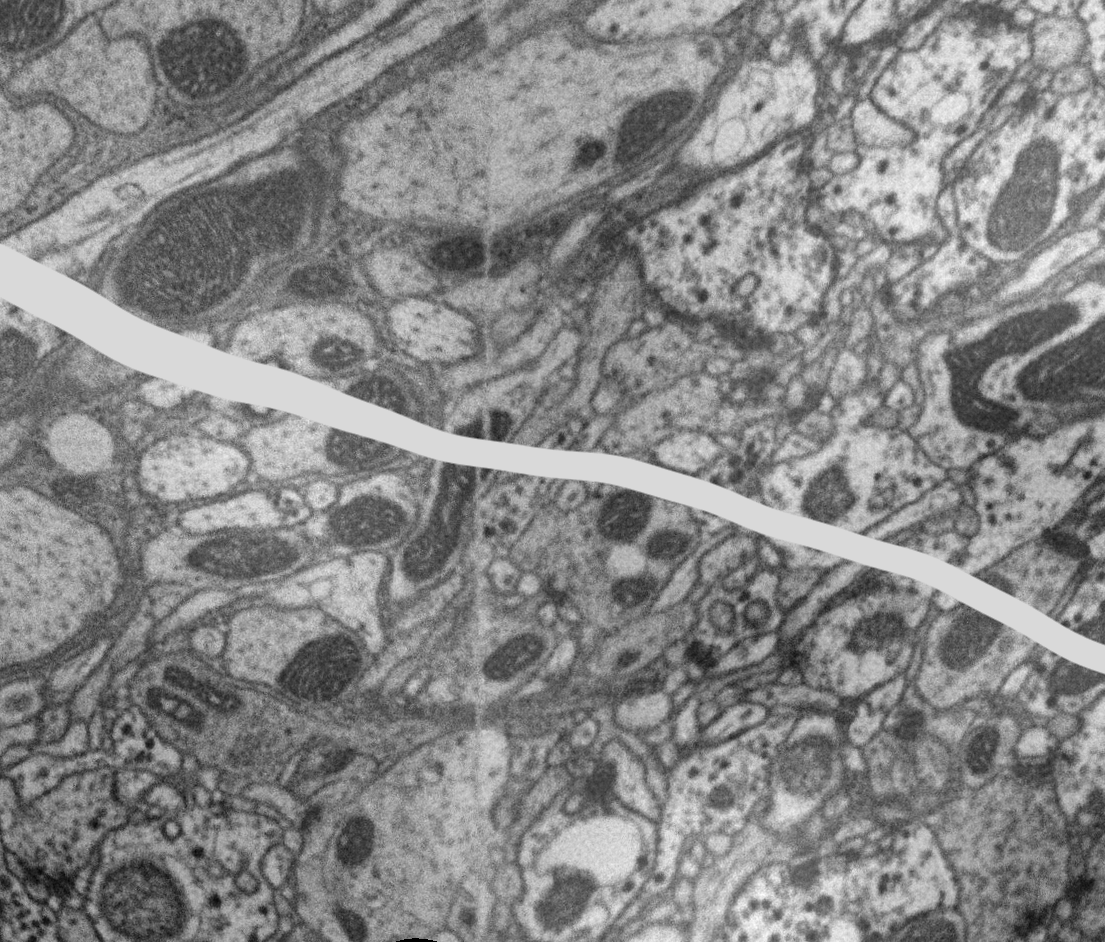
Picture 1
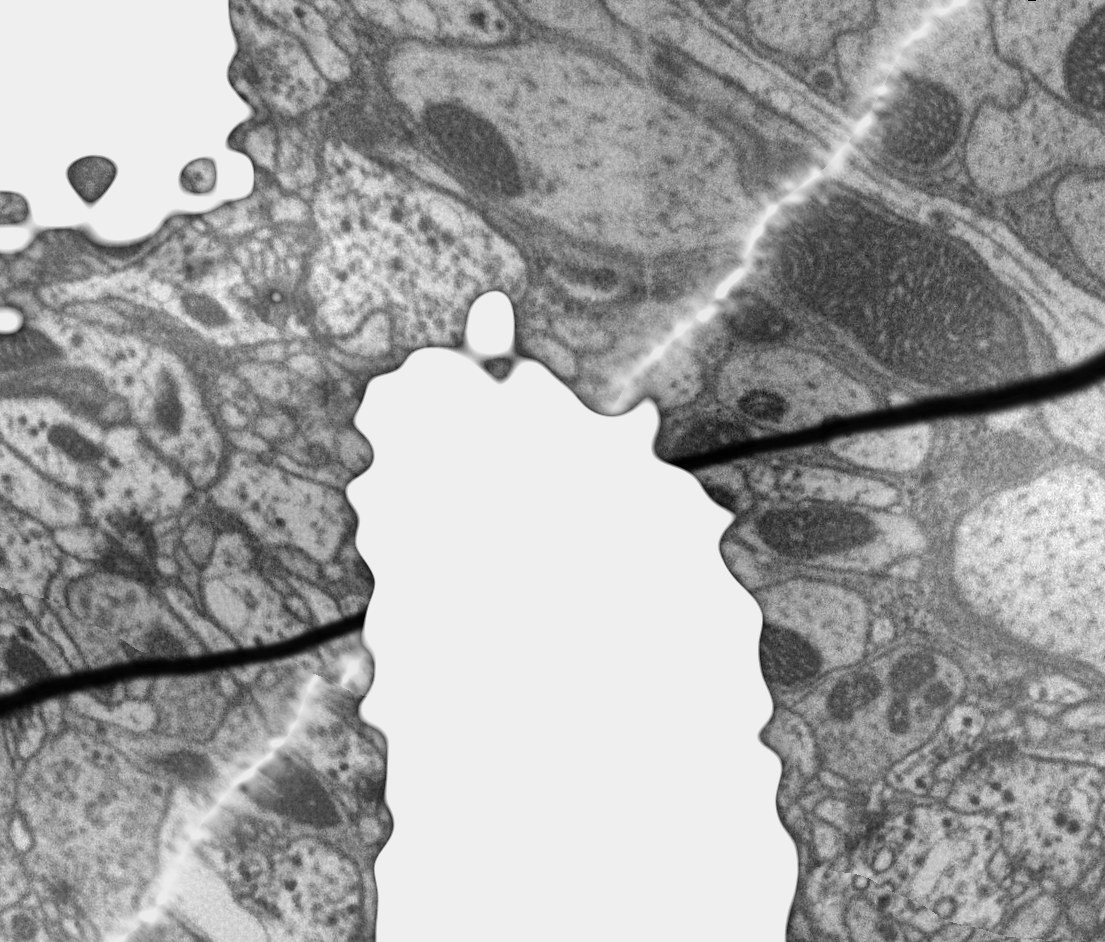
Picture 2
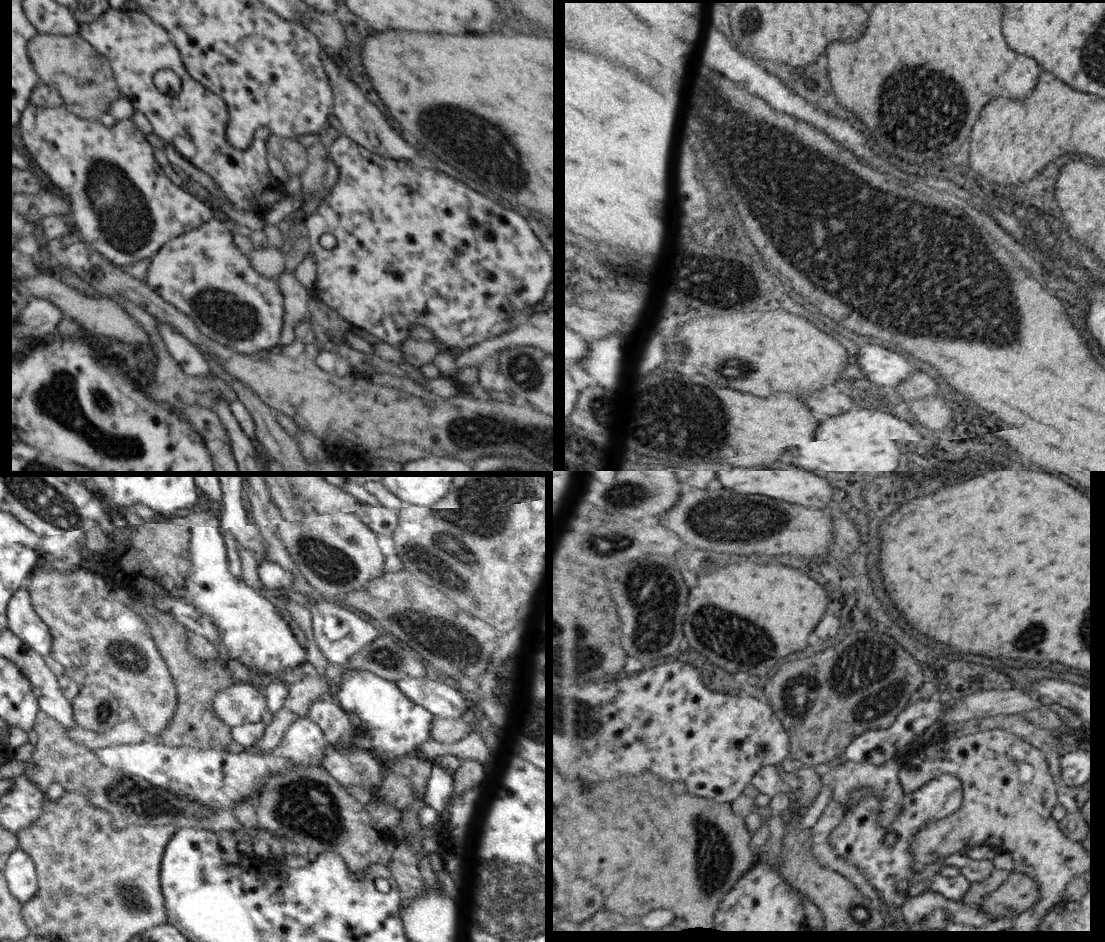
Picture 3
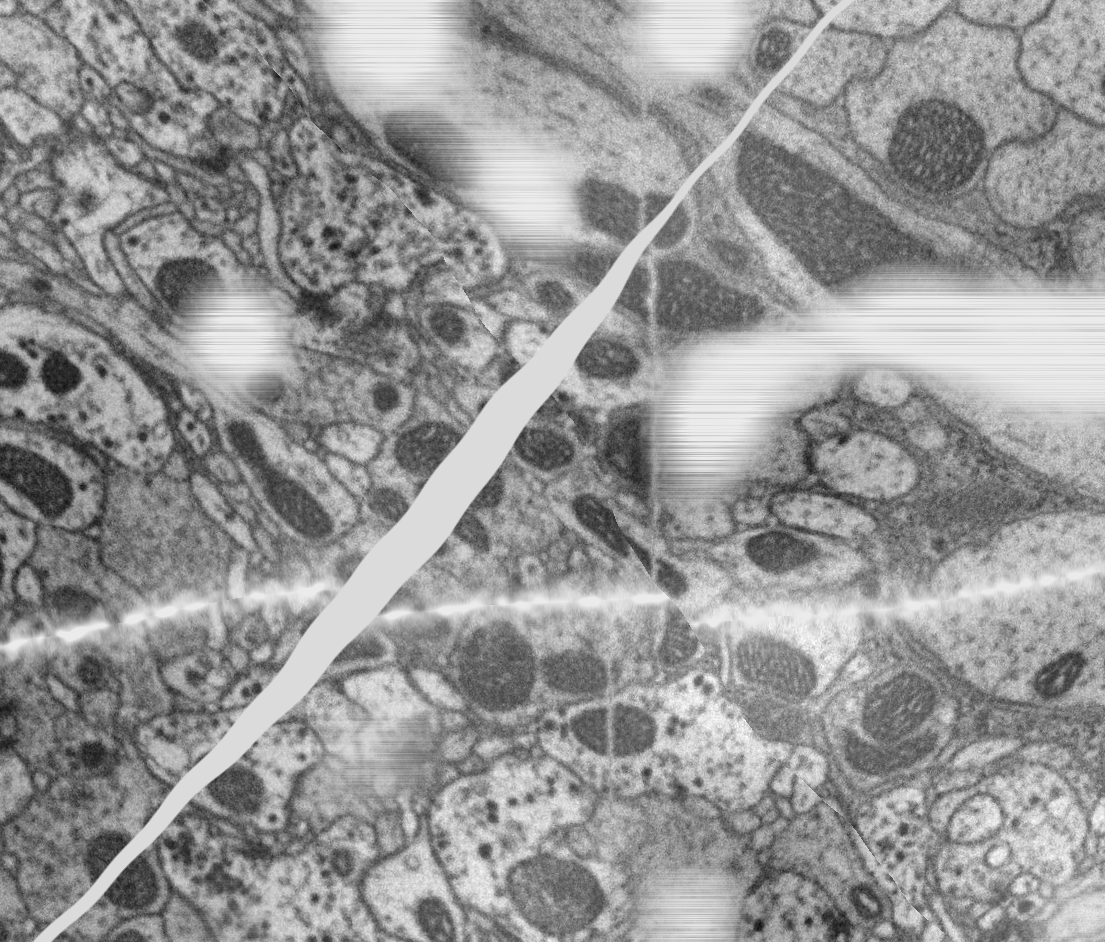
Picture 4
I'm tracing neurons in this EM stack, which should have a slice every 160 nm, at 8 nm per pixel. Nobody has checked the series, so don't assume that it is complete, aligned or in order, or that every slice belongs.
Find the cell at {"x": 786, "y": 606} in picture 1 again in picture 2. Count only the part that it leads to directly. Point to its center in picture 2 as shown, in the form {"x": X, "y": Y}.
{"x": 296, "y": 564}

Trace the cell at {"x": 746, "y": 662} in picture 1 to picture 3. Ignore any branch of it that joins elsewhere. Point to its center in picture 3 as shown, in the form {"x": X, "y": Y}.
{"x": 438, "y": 699}

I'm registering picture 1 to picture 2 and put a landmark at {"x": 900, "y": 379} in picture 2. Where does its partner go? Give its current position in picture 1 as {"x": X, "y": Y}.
{"x": 225, "y": 318}

